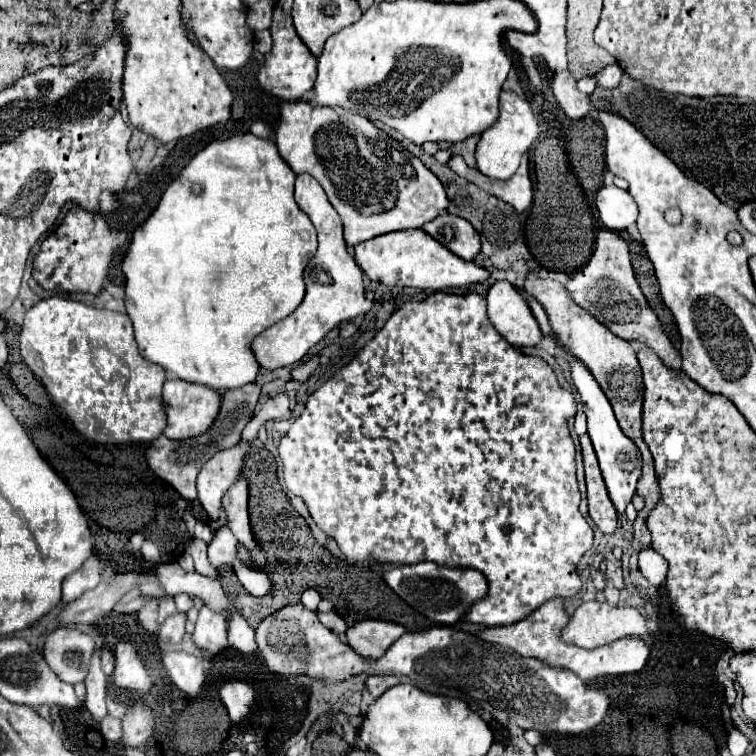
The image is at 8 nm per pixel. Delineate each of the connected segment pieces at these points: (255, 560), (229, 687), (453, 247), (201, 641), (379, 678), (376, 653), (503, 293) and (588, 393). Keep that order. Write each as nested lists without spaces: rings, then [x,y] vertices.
[[[238,479],[222,497],[222,507],[226,511],[226,525],[234,533],[240,545],[246,547],[250,555],[250,567],[254,569],[266,569],[266,553],[262,551],[260,543],[252,535],[250,519],[248,519],[248,487],[246,479]]]
[[[236,679],[236,681],[230,681],[230,683],[222,685],[220,699],[226,705],[230,719],[238,723],[250,713],[252,705],[254,705],[254,699],[256,699],[256,691],[246,681]]]
[[[442,213],[422,229],[464,261],[474,261],[474,257],[480,253],[478,231],[474,231],[474,227],[458,215]]]
[[[202,605],[192,635],[196,647],[206,649],[210,653],[220,653],[222,649],[226,649],[228,647],[226,619],[230,619],[230,611],[210,611],[210,607]]]
[[[370,675],[366,679],[366,687],[374,699],[378,699],[384,691],[388,691],[390,687],[394,687],[398,683],[400,683],[400,677],[396,677],[396,675]]]
[[[362,619],[348,627],[348,645],[360,653],[362,657],[378,659],[384,651],[400,637],[406,629],[398,623],[382,621],[382,619]]]
[[[496,281],[486,295],[488,319],[514,347],[536,347],[542,333],[522,295],[508,283]]]
[[[566,353],[566,359],[568,359],[568,365],[570,365],[570,375],[572,375],[572,381],[582,397],[582,405],[584,405],[584,413],[588,417],[588,435],[590,435],[590,441],[594,445],[594,451],[596,451],[596,457],[598,457],[598,463],[600,463],[600,471],[602,471],[602,477],[606,481],[606,487],[608,487],[608,495],[616,507],[616,511],[622,515],[626,505],[632,501],[634,497],[634,489],[636,489],[636,481],[640,477],[640,471],[642,471],[642,457],[640,457],[640,451],[638,447],[622,433],[622,429],[618,427],[616,423],[616,417],[614,417],[614,411],[612,411],[612,405],[608,403],[606,395],[602,393],[600,385],[596,383],[596,379],[592,377],[592,373],[586,369],[586,365],[582,361],[578,361],[576,355],[572,353]]]

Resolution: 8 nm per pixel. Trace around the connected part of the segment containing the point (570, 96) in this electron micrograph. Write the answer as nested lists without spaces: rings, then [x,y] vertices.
[[[568,71],[556,73],[552,93],[570,119],[582,119],[590,111],[590,97],[578,91],[576,79]]]

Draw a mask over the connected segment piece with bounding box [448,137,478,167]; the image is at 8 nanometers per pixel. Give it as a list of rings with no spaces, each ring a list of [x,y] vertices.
[[[468,137],[468,139],[460,141],[460,143],[450,145],[448,151],[454,153],[454,155],[462,155],[462,159],[466,161],[468,167],[476,167],[476,161],[474,161],[474,147],[476,147],[476,141],[478,141],[478,137]]]

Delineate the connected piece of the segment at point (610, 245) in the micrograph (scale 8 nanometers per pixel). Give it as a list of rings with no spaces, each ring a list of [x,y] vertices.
[[[600,229],[594,239],[594,251],[588,259],[584,259],[580,271],[570,275],[570,281],[566,283],[566,289],[570,297],[590,311],[602,325],[606,325],[614,335],[630,341],[638,339],[646,343],[650,349],[656,351],[656,355],[664,361],[670,369],[681,369],[682,359],[680,352],[674,349],[670,339],[666,337],[656,313],[650,309],[630,263],[630,251],[628,243],[610,229]]]

